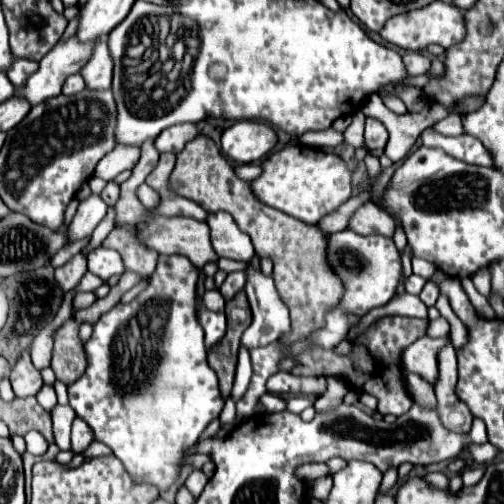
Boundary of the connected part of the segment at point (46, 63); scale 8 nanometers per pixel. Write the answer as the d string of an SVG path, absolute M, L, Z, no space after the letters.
M75 36L67 42L57 42L57 46L39 62L39 70L27 78L15 96L27 100L31 106L59 96L63 80L83 68L91 58L93 46L95 42L83 44Z

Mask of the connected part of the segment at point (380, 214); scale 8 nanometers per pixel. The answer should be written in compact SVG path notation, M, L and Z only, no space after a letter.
M367 200L361 208L355 210L355 214L351 216L347 228L353 230L353 232L357 232L357 234L393 236L395 222L393 222L393 218L383 208L379 208L371 200Z

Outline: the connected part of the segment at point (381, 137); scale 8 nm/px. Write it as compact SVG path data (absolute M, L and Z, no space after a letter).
M367 118L365 120L365 144L369 150L377 150L377 148L385 148L389 140L389 132L383 126L383 122L375 120L375 118Z

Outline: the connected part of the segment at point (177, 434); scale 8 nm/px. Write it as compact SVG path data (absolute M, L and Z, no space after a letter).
M161 254L159 256L159 262L157 262L157 268L153 272L151 284L137 298L133 298L129 304L115 304L109 312L105 312L93 324L93 334L91 334L91 338L85 344L89 366L87 366L85 374L77 382L73 382L69 386L69 406L75 410L75 414L81 420L87 422L87 426L95 434L95 440L107 444L113 450L113 454L123 462L125 470L129 472L129 476L137 484L143 484L143 482L145 484L155 484L159 488L159 492L165 492L165 490L169 490L175 484L175 480L181 474L183 460L187 458L187 450L197 444L199 436L205 432L205 428L209 426L209 422L213 418L217 418L219 412L221 412L221 408L223 408L223 400L221 400L219 386L217 386L217 376L215 376L215 372L207 364L207 352L205 352L205 344L203 344L203 328L201 328L201 324L197 322L197 316L195 316L195 310L197 310L197 300L195 300L197 276L199 276L199 270L185 256L177 256L177 254L175 256L163 256Z

